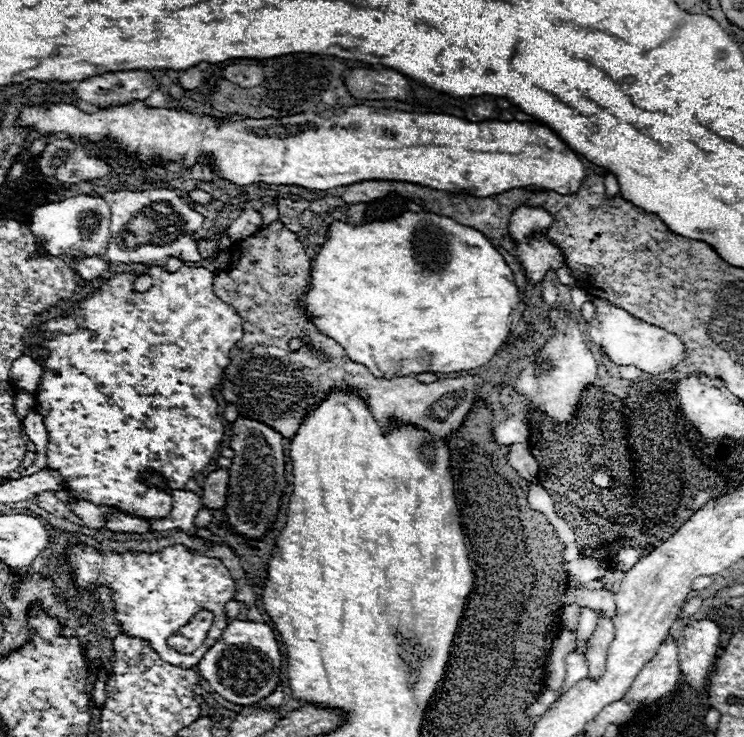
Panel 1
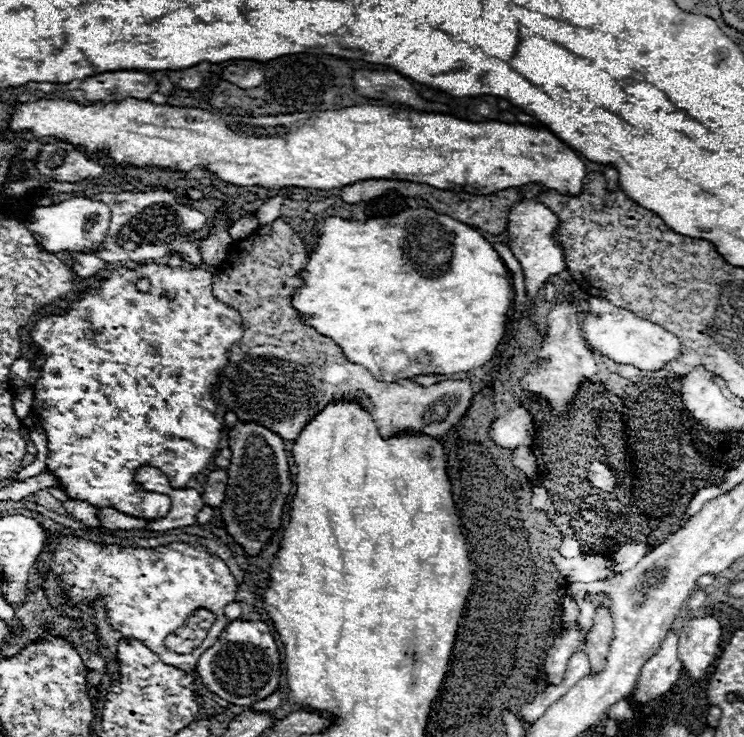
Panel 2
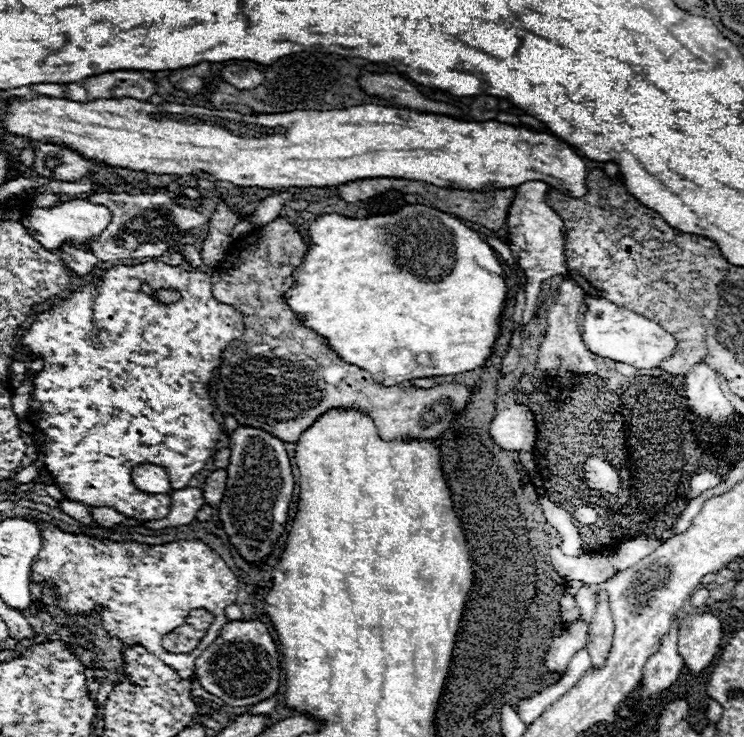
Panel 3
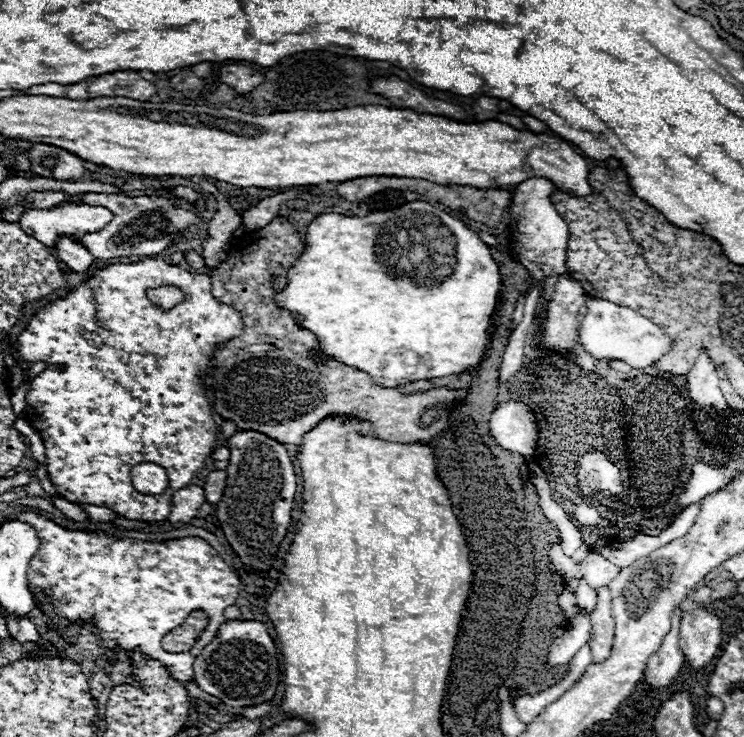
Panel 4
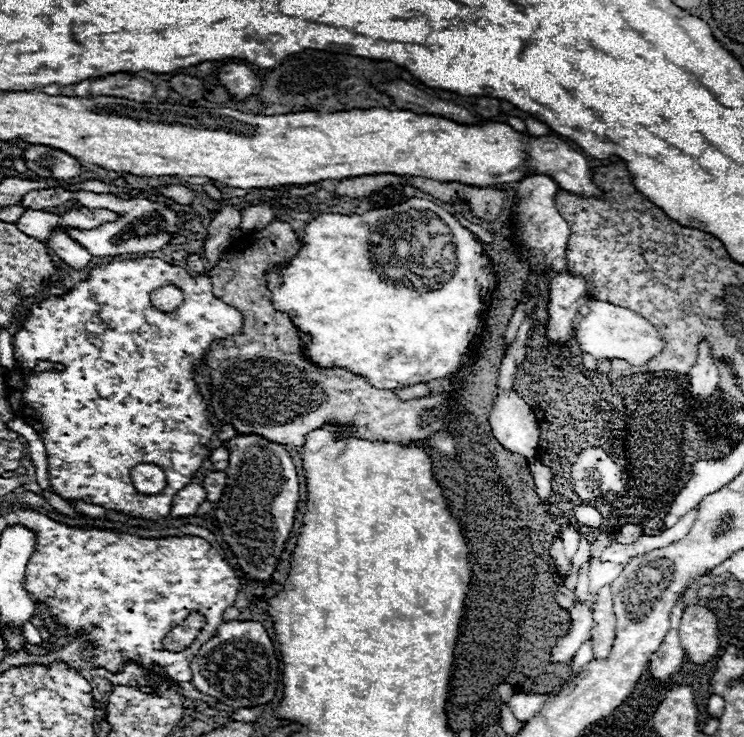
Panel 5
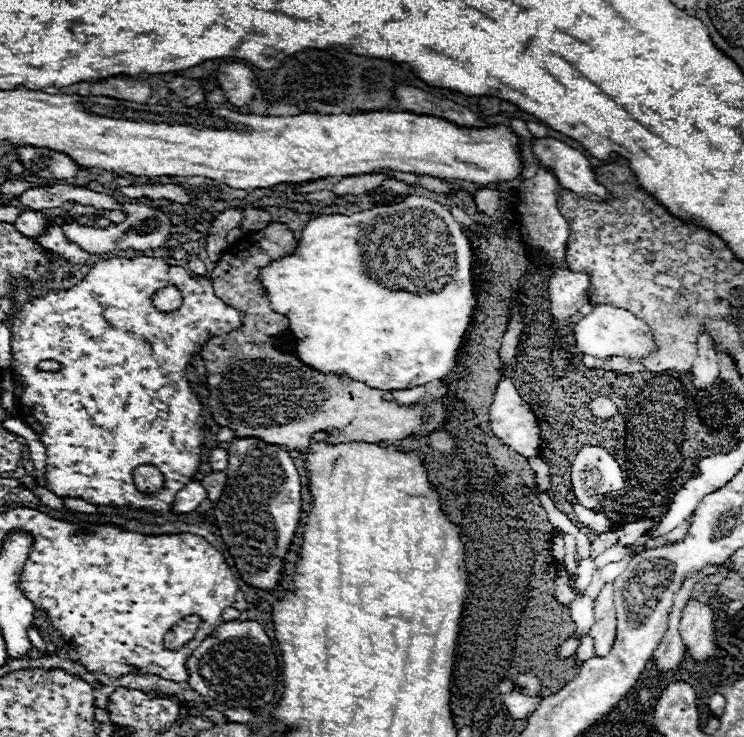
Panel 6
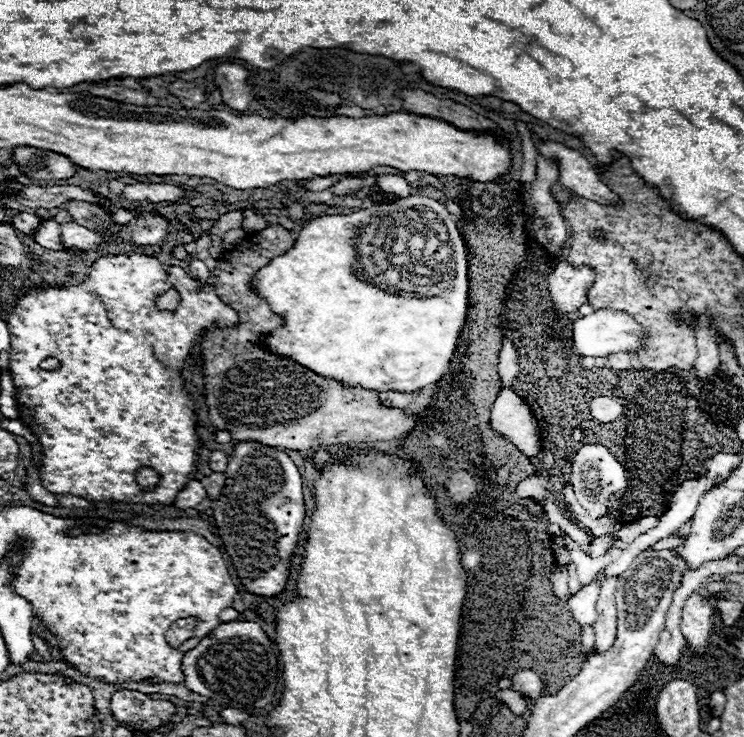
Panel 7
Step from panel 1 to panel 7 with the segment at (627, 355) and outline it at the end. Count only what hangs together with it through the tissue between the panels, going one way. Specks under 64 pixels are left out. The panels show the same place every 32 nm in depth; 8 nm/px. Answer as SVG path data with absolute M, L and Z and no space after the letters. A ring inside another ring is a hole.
M598 310L590 316L582 316L572 322L572 352L582 358L584 356L602 358L614 352L636 350L640 346L640 334L642 334L640 324L636 324L630 316L612 310Z

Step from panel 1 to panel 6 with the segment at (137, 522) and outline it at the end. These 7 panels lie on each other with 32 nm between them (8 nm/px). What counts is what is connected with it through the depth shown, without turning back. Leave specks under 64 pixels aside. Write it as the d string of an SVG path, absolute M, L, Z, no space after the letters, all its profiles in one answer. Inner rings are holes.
M66 496L66 498L62 498L62 500L64 500L66 508L70 508L70 510L76 510L76 512L86 512L86 514L94 514L94 512L98 512L98 508L96 508L94 504L86 502L86 500L82 500L82 498L72 498L72 496Z

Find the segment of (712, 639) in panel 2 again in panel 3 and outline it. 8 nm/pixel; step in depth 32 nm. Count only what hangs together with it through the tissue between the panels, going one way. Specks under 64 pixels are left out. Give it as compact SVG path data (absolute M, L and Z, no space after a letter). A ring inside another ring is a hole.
M692 612L686 614L680 622L678 634L678 652L684 658L684 664L694 672L700 674L718 654L722 626L718 616L708 612Z

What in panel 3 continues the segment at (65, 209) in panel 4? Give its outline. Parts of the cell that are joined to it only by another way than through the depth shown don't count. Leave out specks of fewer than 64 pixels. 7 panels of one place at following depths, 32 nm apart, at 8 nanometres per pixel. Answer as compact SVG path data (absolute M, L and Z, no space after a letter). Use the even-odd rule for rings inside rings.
M66 200L66 202L60 202L58 206L54 208L32 208L20 222L22 226L26 226L26 232L42 244L46 246L48 250L58 250L62 246L62 242L70 242L74 246L86 246L86 238L90 236L100 236L102 230L110 224L112 220L112 214L106 206L102 204L90 204L86 200Z

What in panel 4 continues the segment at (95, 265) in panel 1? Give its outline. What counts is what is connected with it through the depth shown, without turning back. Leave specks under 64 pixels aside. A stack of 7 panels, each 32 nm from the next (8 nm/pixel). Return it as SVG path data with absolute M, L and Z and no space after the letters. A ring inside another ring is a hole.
M60 236L54 244L54 254L66 264L70 266L72 270L76 272L84 272L92 262L94 262L94 256L80 244L76 244L74 240L66 238L66 236Z

